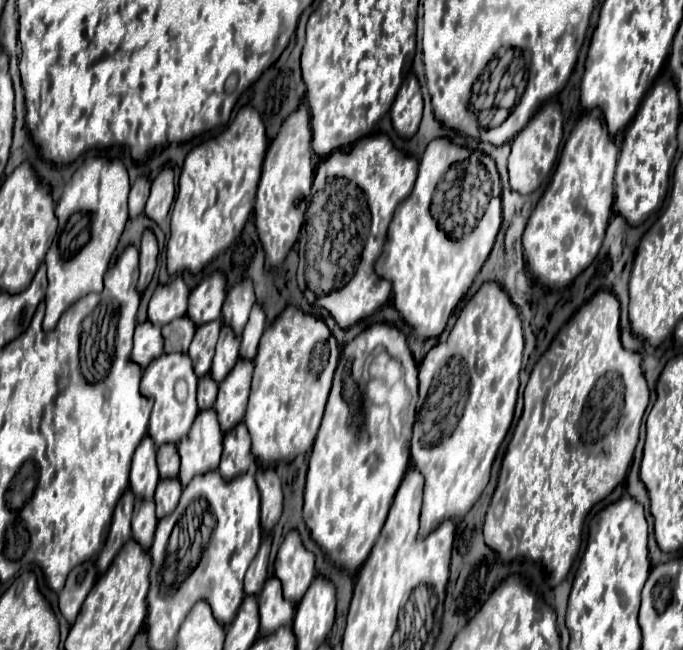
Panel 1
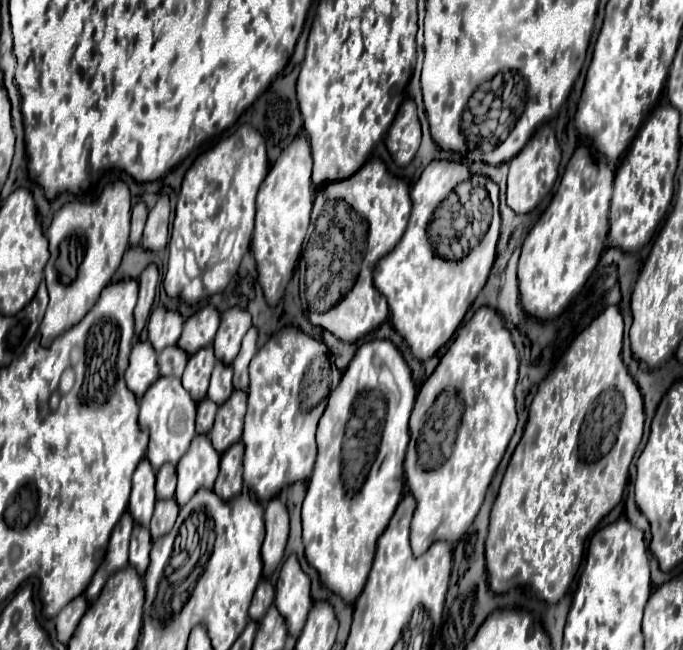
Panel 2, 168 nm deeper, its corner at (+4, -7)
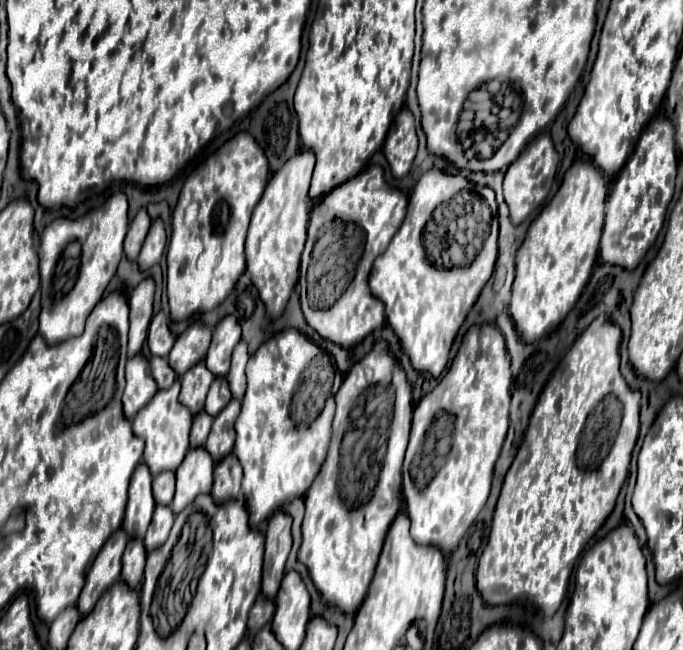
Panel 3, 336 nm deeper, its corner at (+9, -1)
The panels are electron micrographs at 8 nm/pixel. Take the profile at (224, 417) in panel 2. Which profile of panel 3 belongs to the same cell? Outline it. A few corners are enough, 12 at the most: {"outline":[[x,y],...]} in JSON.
{"outline":[[232,399],[216,417],[204,443],[218,463],[232,451],[240,401]]}

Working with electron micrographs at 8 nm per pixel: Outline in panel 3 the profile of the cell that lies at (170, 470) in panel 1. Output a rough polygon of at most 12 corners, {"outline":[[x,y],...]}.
{"outline":[[162,471],[154,477],[154,499],[170,505],[174,497],[174,473]]}

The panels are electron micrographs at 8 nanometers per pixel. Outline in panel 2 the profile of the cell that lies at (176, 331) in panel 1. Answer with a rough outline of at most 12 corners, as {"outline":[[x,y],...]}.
{"outline":[[179,347],[159,353],[159,375],[181,377],[187,353]]}

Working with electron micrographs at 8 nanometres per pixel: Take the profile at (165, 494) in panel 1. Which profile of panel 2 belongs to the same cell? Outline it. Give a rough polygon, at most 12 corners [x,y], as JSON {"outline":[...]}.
{"outline":[[175,499],[157,501],[151,537],[167,535],[175,525],[179,505]]}

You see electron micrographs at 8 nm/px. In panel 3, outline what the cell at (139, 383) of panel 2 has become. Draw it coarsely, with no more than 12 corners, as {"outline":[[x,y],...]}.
{"outline":[[144,355],[126,363],[122,396],[128,419],[150,401],[158,385]]}

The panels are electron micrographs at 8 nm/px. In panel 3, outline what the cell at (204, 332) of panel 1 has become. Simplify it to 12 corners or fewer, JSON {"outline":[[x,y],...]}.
{"outline":[[204,361],[184,375],[180,401],[196,415],[204,409],[214,375]]}

